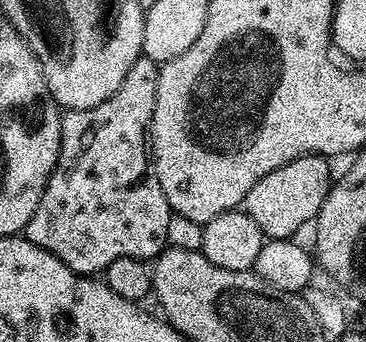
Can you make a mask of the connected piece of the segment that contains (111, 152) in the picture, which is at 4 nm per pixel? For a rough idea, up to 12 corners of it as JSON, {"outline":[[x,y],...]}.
{"outline":[[159,63],[62,116],[24,238],[78,275],[150,261]]}

